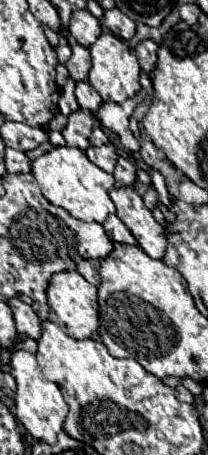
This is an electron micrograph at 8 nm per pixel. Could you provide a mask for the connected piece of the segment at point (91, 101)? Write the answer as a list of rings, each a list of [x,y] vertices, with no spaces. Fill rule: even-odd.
[[[88,81],[76,83],[76,99],[78,99],[82,111],[88,111],[88,113],[94,113],[102,107],[102,97],[96,93],[96,89],[92,89],[92,85]]]

